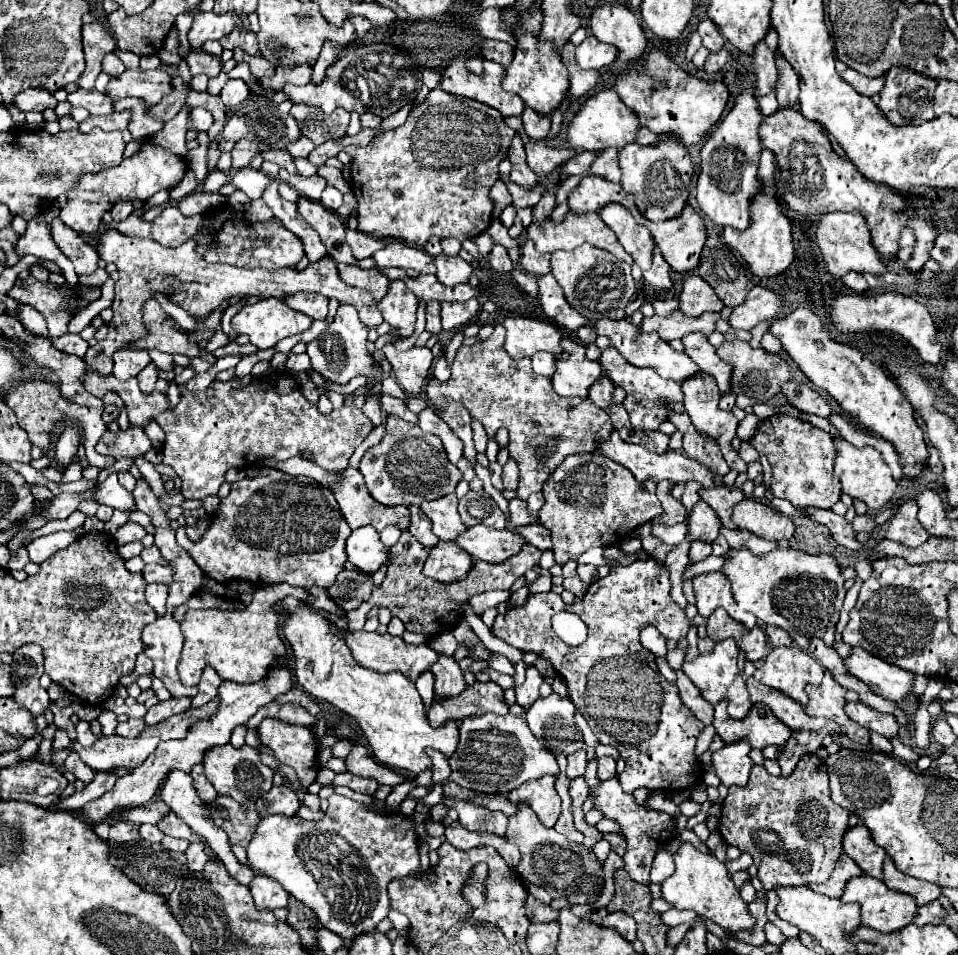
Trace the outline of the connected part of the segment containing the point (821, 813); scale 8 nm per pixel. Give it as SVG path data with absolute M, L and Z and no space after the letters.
M813 753L799 759L799 765L793 769L791 777L773 777L765 767L755 765L751 769L749 783L745 787L731 787L729 795L723 801L719 833L729 845L737 845L743 853L749 853L753 857L753 863L759 867L757 877L765 885L765 889L773 889L775 885L825 883L831 875L831 869L835 869L835 861L843 853L843 837L849 829L849 811L831 801L825 767L825 761Z

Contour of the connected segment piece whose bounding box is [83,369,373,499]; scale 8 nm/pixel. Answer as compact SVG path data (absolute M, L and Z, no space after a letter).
M87 369L83 385L95 397L115 391L127 409L133 427L145 427L155 421L165 431L163 463L173 467L185 483L181 493L187 499L203 499L217 495L229 469L247 469L263 459L285 461L299 453L311 453L313 461L341 473L349 465L349 457L373 431L373 423L355 405L343 405L323 415L317 405L309 403L297 381L287 371L275 371L269 377L233 377L225 383L213 381L205 391L181 391L181 401L169 407L167 393L143 393L137 379L119 381L115 375L103 375Z

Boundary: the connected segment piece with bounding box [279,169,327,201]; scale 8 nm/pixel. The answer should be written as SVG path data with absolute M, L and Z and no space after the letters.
M281 169L279 171L279 179L283 183L289 183L299 195L307 197L307 199L313 199L313 201L319 201L321 197L321 191L325 189L325 179L319 177L319 175L311 175L311 177L301 177L301 175L291 175L287 169Z

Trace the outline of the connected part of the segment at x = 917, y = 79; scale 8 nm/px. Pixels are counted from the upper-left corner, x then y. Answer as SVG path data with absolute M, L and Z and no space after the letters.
M899 67L899 69L889 69L885 73L885 85L881 89L881 101L879 101L879 109L885 113L885 117L893 123L893 125L921 125L925 121L931 121L935 117L933 113L933 105L931 105L931 97L935 93L935 85L937 79L931 77L923 77L921 73L915 73L913 69L907 67Z

